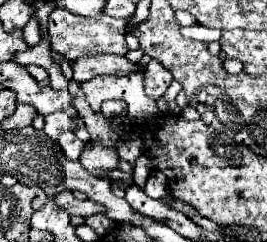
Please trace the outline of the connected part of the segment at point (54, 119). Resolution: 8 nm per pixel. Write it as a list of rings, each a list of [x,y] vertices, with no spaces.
[[[60,110],[60,112],[52,112],[52,114],[48,114],[48,116],[46,116],[44,132],[46,132],[52,140],[58,140],[58,138],[60,138],[60,134],[62,134],[64,130],[72,128],[72,126],[74,126],[72,118],[70,118],[64,110]]]

